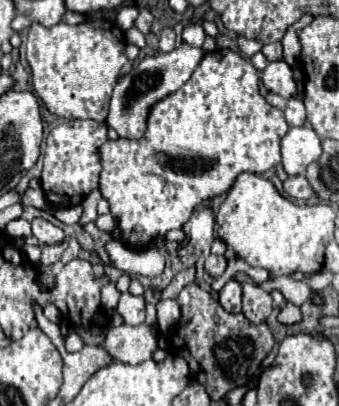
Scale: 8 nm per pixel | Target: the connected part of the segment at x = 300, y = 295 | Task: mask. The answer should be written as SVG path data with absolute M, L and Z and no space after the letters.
M290 276L274 278L274 280L268 280L268 282L262 282L260 286L264 290L268 290L268 292L272 292L272 290L278 288L280 292L284 292L284 298L288 302L294 302L294 304L302 304L310 296L310 286L306 286L304 282L296 282Z

